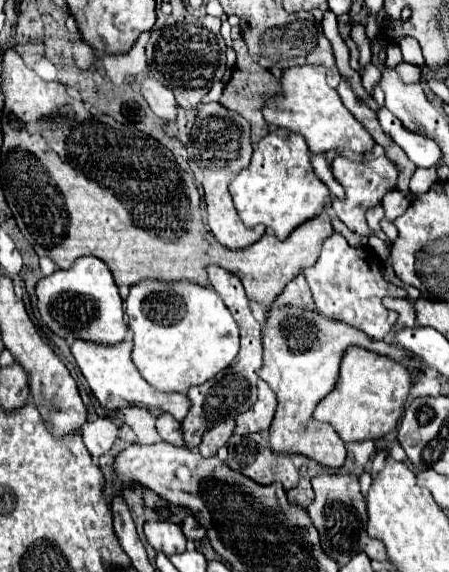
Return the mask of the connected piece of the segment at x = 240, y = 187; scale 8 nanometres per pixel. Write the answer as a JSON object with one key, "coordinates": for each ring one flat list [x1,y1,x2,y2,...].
{"coordinates":[[281,128,271,130,257,144,249,168,245,168,245,170,239,172,239,176,231,182,229,190,231,190,231,196,233,196,233,202,235,202,235,208,237,208,239,218,249,228,251,226,257,226,257,224,263,224,263,226,271,228,279,240,287,238,303,222,311,220,313,216,319,216,323,212,329,196,331,196,329,194,329,188,313,172,311,152,309,152,309,148,305,144,305,138,301,134,295,134,295,132,289,132,289,130,281,130]]}

